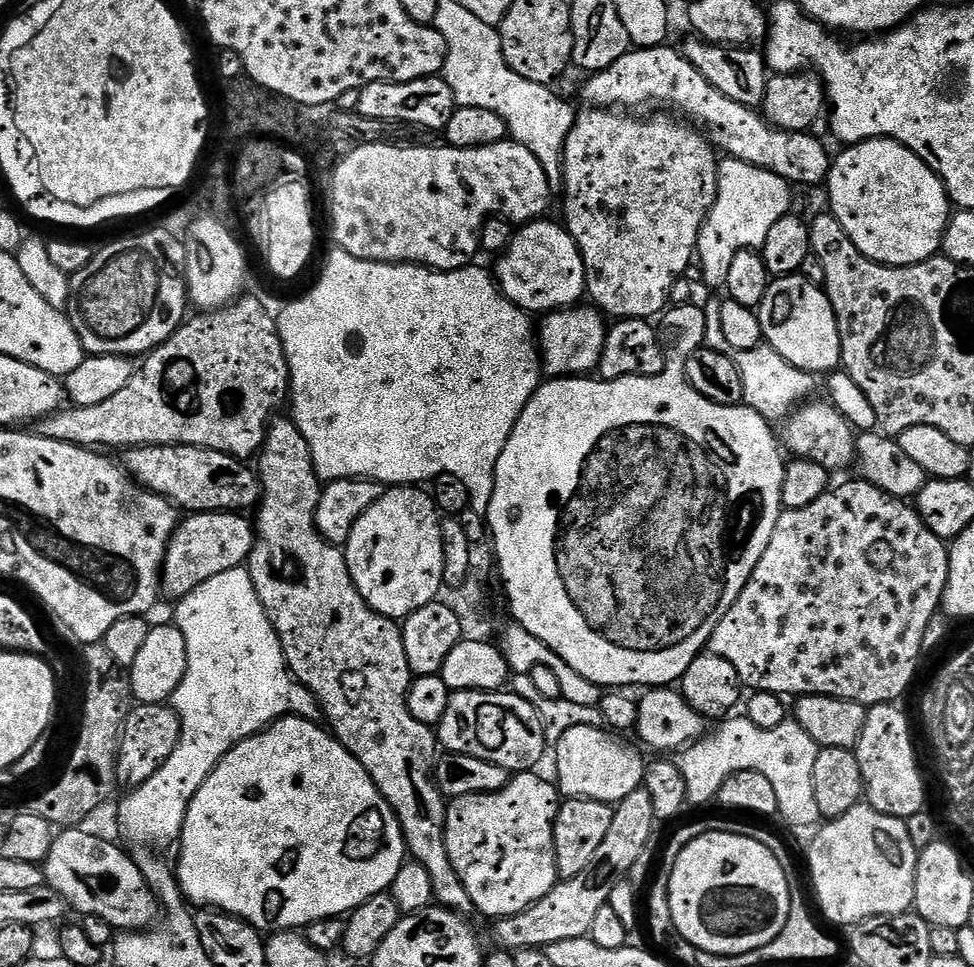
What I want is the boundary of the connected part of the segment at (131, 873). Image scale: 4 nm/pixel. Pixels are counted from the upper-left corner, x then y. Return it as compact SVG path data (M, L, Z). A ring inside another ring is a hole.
M80 826L65 827L53 835L50 854L42 865L47 887L55 890L71 911L80 912L81 917L102 918L113 930L138 932L151 928L158 920L158 901L135 859L119 843L111 844L83 830Z

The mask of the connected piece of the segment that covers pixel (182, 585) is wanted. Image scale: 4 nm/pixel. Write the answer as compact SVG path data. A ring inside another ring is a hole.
M198 512L189 515L188 520L181 519L176 525L176 532L168 543L168 549L164 555L164 566L162 569L162 588L173 598L186 595L190 590L194 590L202 582L214 578L214 574L222 574L226 570L234 570L241 567L247 561L252 547L256 541L254 524L251 519L247 520L247 515L235 512Z

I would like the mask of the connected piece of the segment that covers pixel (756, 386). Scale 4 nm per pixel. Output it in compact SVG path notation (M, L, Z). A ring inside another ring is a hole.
M766 342L754 350L732 352L731 358L734 366L738 366L738 374L742 374L744 404L762 414L766 421L787 420L793 409L805 403L811 397L808 395L816 388L817 377L813 373L786 362L786 358L782 358L782 354L778 354L778 350L774 350Z

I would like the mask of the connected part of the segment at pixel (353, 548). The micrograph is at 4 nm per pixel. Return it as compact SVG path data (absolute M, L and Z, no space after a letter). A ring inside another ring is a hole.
M392 486L381 491L379 498L354 522L354 530L350 530L348 543L342 551L346 558L346 566L350 570L350 578L362 594L362 598L372 607L372 611L397 622L408 619L410 614L422 610L422 606L433 603L445 587L443 578L443 542L440 529L441 513L436 510L436 503L431 495L420 486Z

